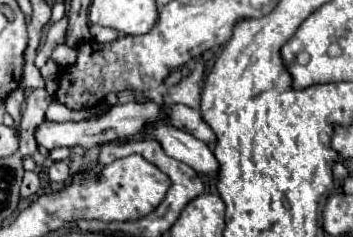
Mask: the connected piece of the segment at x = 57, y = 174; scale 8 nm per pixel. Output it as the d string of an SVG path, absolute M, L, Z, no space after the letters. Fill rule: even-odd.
M54 162L52 166L50 166L50 170L48 170L48 176L50 176L50 180L54 182L54 184L62 184L62 182L66 182L68 178L70 178L70 166L66 164L66 162Z

